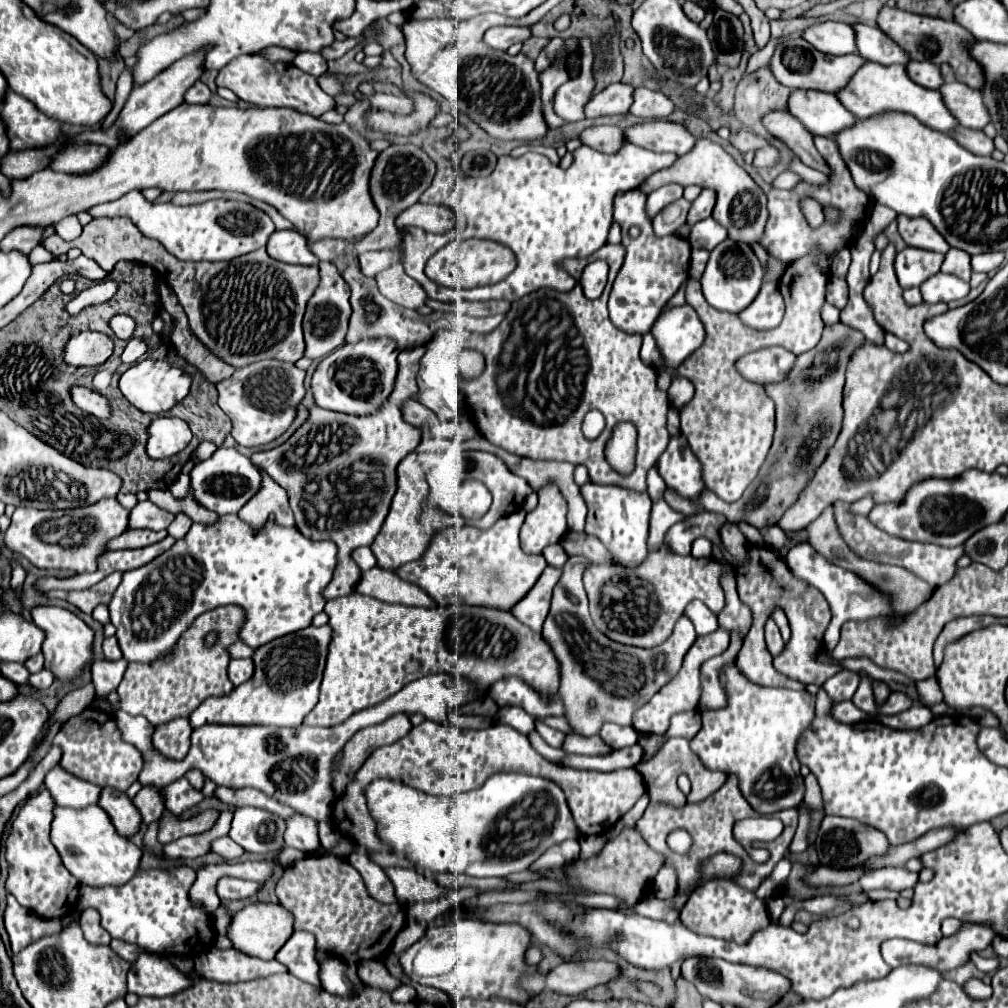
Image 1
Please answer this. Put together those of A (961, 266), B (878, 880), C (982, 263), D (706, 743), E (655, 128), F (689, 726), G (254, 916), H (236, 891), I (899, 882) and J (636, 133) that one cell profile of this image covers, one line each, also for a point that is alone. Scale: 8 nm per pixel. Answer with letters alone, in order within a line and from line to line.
A
B I
C
D
E J
F
G
H

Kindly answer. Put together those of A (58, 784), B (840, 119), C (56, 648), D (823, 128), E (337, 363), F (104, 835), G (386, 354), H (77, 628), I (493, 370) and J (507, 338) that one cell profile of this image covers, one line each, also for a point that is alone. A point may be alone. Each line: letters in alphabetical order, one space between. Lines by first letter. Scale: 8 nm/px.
A
B D
C H
E G
F
I J

